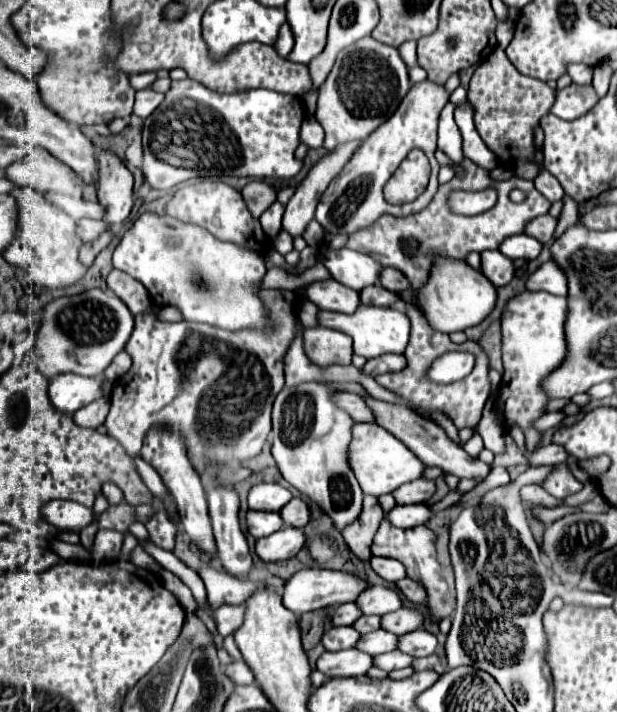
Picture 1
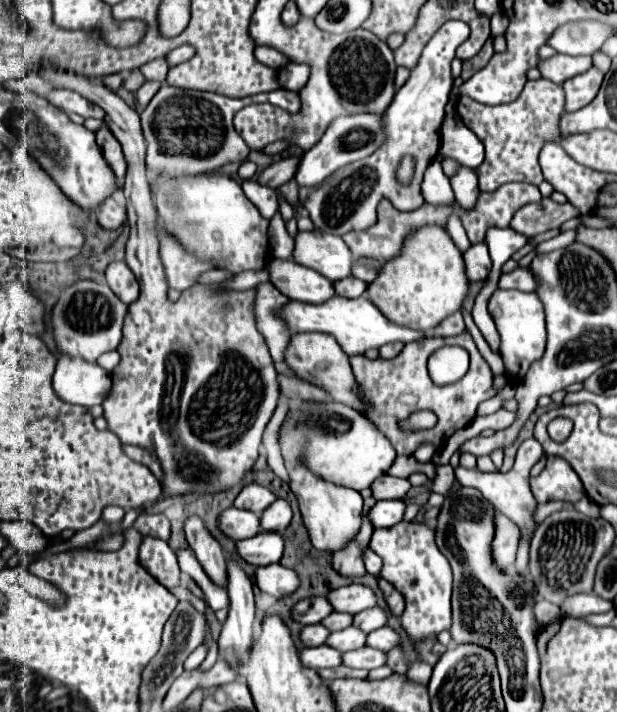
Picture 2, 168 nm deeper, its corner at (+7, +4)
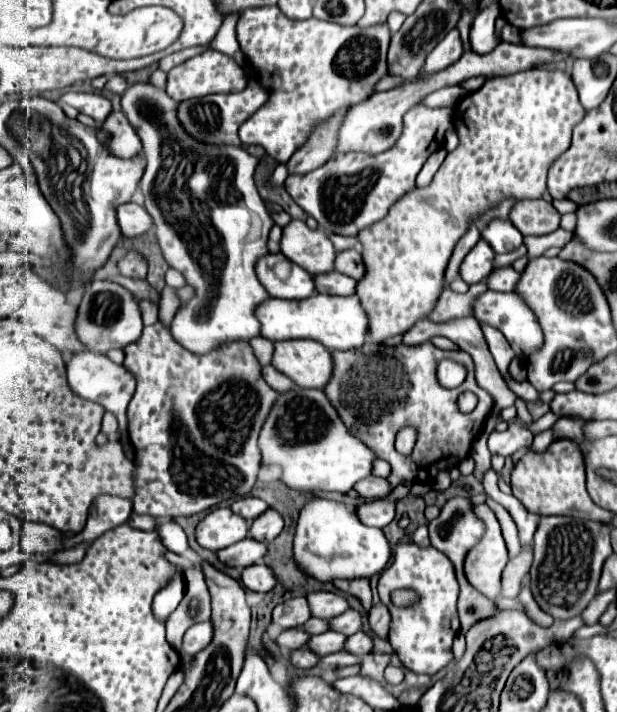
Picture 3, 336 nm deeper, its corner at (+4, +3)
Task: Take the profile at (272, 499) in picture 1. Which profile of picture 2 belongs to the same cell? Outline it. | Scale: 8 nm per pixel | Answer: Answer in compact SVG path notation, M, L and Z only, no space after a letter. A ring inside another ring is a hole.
M247 484L239 496L235 498L235 508L243 508L243 510L251 510L255 512L257 516L267 508L271 506L273 502L277 500L277 496L267 490L265 486L259 486L259 484Z

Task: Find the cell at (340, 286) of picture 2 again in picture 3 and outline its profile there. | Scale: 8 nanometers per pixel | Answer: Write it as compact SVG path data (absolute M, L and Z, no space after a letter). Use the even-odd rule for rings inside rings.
M338 271L316 275L316 291L326 295L354 295L356 293L356 281L352 277L346 277Z

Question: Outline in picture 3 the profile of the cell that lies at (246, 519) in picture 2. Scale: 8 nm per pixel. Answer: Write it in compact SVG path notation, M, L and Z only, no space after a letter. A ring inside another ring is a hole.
M222 507L210 511L200 521L200 525L196 527L196 541L206 549L220 551L232 543L246 539L248 531L250 523L244 517L232 513L230 507Z

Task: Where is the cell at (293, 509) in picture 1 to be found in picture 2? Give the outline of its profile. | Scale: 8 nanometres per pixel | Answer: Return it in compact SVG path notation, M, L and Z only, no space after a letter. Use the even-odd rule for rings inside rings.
M275 500L261 516L261 528L265 532L283 532L291 522L291 508L285 500Z

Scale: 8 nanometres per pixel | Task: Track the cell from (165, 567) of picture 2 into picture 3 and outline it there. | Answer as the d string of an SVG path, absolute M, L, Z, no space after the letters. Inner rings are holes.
M178 571L168 579L166 587L160 589L156 593L156 597L154 597L154 613L156 613L156 617L166 621L166 617L178 607L182 597L184 597L184 577Z

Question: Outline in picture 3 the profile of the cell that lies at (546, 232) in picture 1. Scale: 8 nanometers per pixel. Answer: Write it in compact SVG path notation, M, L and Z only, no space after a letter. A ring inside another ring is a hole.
M524 199L512 207L510 221L524 235L546 235L560 227L560 213L544 199Z

